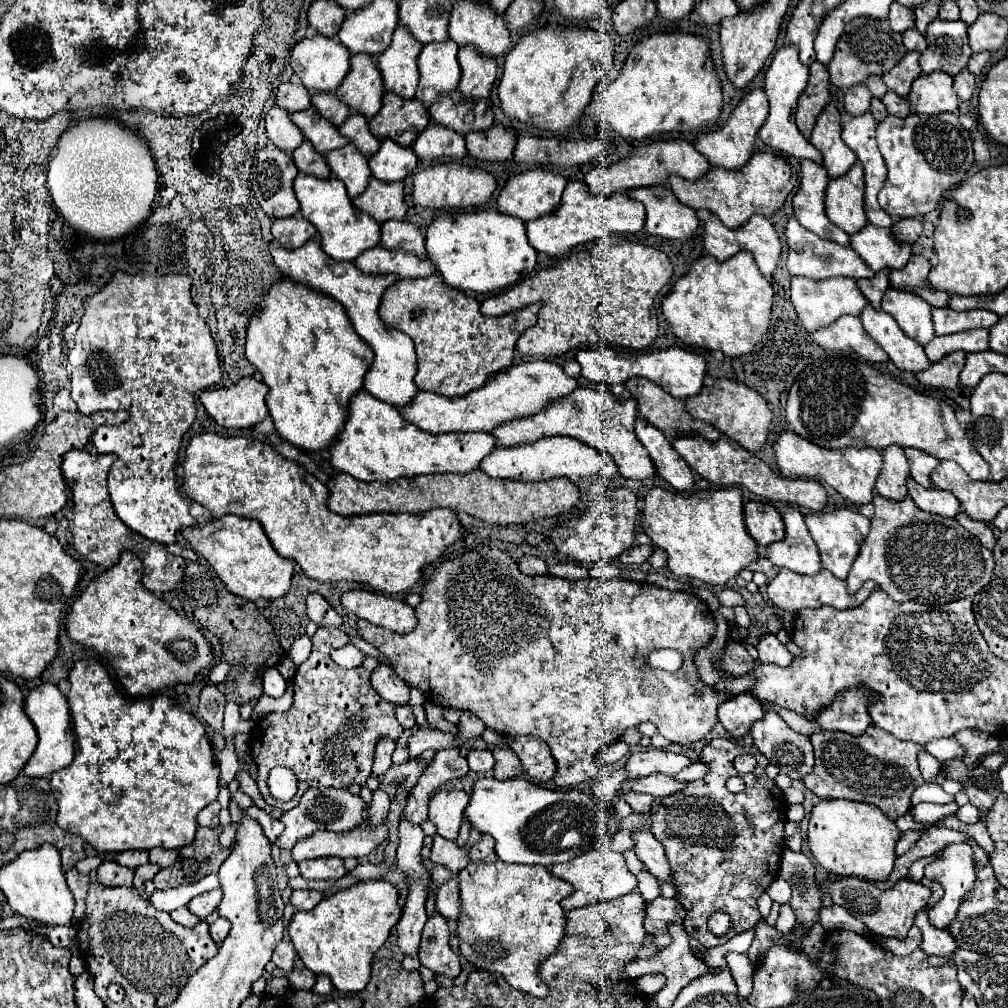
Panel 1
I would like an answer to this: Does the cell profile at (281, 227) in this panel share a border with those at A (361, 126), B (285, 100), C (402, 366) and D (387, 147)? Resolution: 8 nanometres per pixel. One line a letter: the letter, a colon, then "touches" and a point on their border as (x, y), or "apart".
A: apart
B: apart
C: touches (296, 247)
D: apart

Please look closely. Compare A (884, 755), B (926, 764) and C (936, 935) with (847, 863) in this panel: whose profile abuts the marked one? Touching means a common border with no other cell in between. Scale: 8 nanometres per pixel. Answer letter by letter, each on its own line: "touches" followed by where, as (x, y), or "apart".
A: touches (864, 802)
B: apart
C: apart

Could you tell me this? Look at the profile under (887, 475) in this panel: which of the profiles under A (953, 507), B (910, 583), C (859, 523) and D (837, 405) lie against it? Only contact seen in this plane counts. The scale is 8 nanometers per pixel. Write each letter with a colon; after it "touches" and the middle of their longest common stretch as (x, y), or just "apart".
A: touches (906, 485)
B: touches (889, 498)
C: apart
D: touches (892, 445)

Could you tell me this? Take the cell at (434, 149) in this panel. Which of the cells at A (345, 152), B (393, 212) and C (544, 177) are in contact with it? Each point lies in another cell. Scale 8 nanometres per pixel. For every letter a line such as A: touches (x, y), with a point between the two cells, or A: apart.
A: apart
B: apart
C: apart

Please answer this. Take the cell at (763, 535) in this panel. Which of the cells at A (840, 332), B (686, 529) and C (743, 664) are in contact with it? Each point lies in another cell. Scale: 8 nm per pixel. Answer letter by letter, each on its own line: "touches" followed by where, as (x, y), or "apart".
A: apart
B: touches (746, 529)
C: apart

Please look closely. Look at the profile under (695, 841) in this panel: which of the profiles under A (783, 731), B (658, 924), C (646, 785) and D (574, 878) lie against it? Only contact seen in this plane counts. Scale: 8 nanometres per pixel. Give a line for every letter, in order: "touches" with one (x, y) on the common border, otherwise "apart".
A: touches (761, 753)
B: touches (683, 907)
C: touches (672, 793)
D: apart

